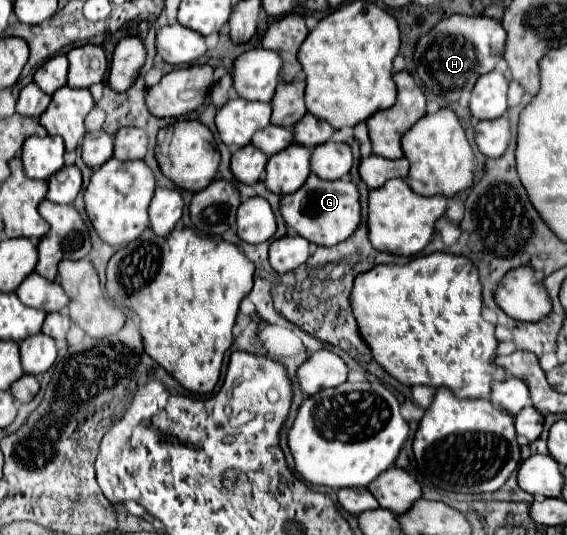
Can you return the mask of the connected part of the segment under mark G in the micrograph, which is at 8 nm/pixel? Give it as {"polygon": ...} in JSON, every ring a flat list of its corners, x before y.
{"polygon":[[311,174,303,188,281,198,279,212,285,224,295,228,299,236,319,246,335,246,347,240,359,226,361,220,359,192,357,186,349,180,319,180,319,176]]}

